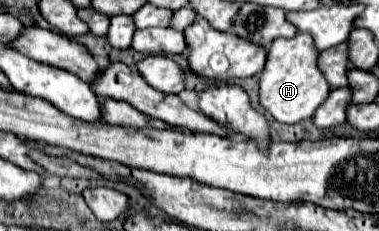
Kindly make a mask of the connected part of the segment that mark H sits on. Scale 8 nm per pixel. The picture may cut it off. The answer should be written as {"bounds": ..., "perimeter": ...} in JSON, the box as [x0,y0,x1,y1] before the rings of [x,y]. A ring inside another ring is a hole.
{"bounds":[258,33,330,125],"perimeter":[[[298,33],[292,39],[274,39],[274,43],[270,45],[266,67],[258,83],[260,85],[258,99],[260,99],[260,105],[278,123],[292,125],[292,123],[310,119],[314,111],[326,101],[326,95],[330,93],[330,85],[320,73],[316,59],[318,59],[318,51],[314,49],[312,37],[306,33]]]}

